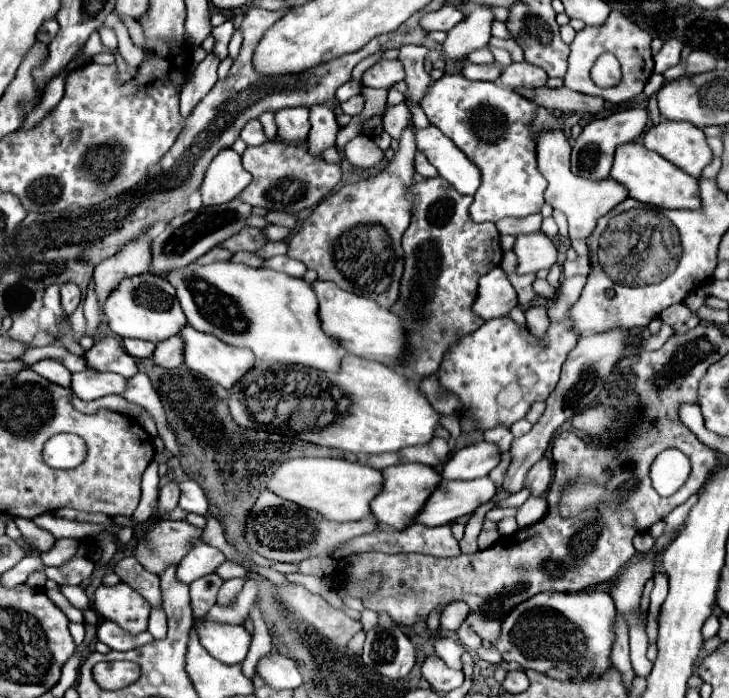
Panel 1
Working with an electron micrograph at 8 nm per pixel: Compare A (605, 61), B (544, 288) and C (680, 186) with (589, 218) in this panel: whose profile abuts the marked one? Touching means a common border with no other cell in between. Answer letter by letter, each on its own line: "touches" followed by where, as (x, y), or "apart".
A: apart
B: apart
C: touches (622, 183)

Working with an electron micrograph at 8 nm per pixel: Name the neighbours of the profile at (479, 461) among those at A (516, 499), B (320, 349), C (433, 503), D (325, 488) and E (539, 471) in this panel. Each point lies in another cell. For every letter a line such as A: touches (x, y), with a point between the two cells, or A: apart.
A: apart
B: apart
C: touches (465, 479)
D: apart
E: apart

